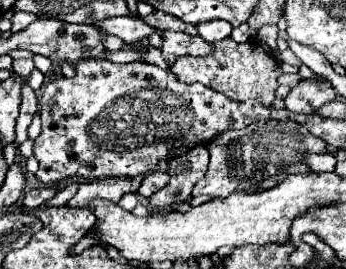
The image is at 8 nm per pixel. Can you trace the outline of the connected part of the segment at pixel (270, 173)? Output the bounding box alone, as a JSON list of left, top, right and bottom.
[193,122,327,196]

